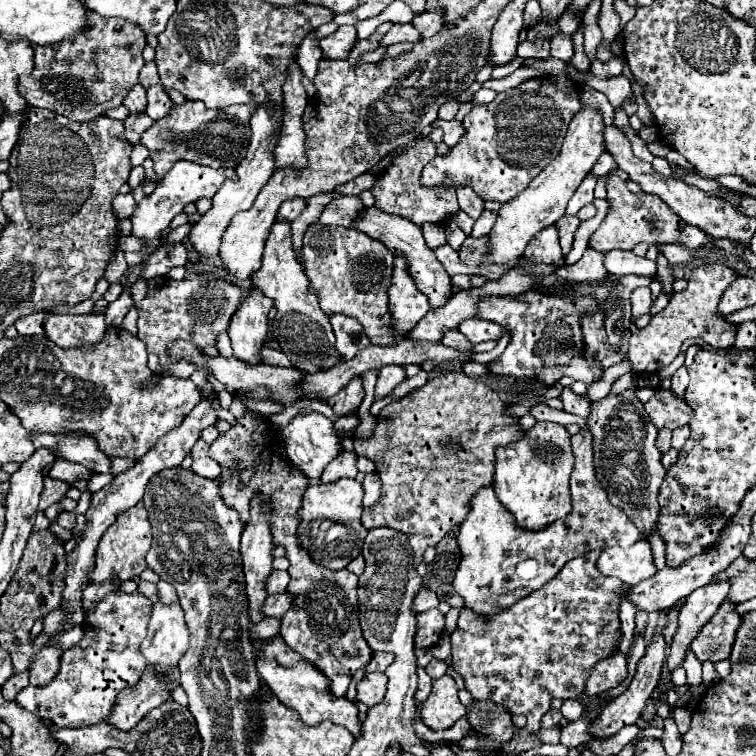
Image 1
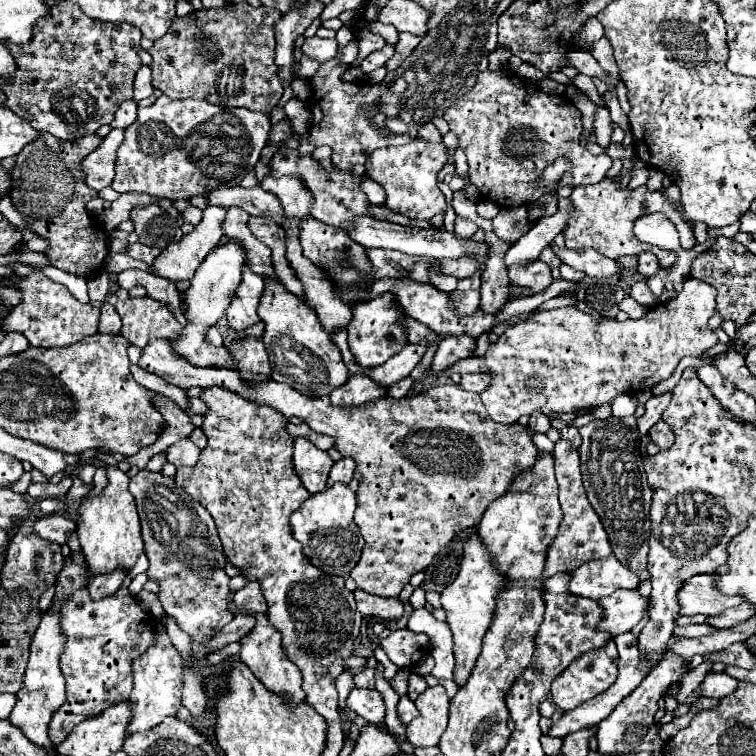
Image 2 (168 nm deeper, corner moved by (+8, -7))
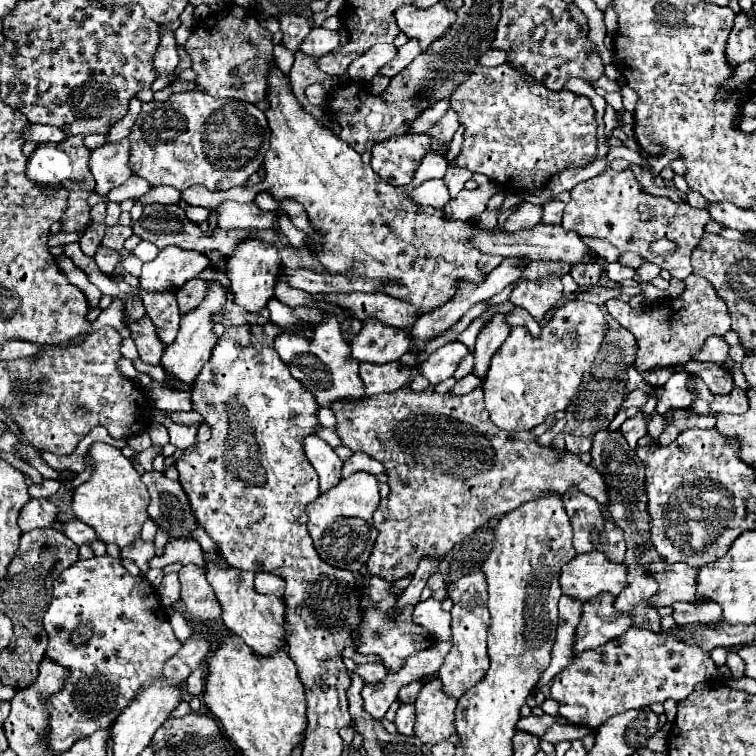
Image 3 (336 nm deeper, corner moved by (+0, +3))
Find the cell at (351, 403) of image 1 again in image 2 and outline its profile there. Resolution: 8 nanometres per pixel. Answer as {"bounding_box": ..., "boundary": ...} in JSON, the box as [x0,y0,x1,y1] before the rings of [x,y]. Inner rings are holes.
{"bounding_box":[331,375,387,405],"boundary":[[[351,375],[343,387],[337,387],[331,393],[331,405],[363,405],[369,399],[381,399],[387,395],[387,387],[373,381],[369,375]]]}

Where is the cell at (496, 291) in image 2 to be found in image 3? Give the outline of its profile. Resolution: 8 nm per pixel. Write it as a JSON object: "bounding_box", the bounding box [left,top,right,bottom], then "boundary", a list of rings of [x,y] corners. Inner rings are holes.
{"bounding_box":[473,313,511,377],"boundary":[[[495,313],[491,317],[491,321],[481,329],[481,333],[477,335],[475,351],[473,351],[475,353],[475,367],[473,367],[475,375],[485,377],[493,353],[507,339],[509,331],[511,331],[511,327],[507,325],[507,315],[505,313]]]}

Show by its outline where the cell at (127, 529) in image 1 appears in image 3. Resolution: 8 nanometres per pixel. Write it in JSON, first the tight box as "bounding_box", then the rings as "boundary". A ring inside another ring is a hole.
{"bounding_box":[73,443,149,549],"boundary":[[[93,443],[89,455],[95,461],[95,473],[89,481],[73,491],[75,517],[95,529],[97,539],[103,543],[115,543],[119,549],[131,545],[141,535],[141,527],[147,521],[149,493],[141,481],[141,473],[133,467],[131,459],[123,457],[117,447],[105,443]]]}

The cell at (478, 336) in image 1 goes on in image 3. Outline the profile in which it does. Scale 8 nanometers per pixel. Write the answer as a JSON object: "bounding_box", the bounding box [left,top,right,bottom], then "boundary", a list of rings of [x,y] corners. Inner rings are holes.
{"bounding_box":[419,341,469,385],"boundary":[[[451,341],[447,345],[443,345],[441,349],[437,349],[427,361],[423,361],[419,371],[421,371],[421,375],[425,375],[429,379],[431,385],[437,385],[437,383],[453,377],[457,365],[461,363],[461,359],[467,353],[469,353],[467,345],[463,345],[461,341]]]}

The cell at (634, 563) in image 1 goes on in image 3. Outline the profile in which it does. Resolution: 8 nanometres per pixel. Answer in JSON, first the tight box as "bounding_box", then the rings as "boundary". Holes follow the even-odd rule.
{"bounding_box":[559,551,627,601],"boundary":[[[591,551],[563,565],[559,583],[563,593],[581,601],[589,601],[603,591],[617,595],[627,587],[627,567],[607,561],[601,551]]]}

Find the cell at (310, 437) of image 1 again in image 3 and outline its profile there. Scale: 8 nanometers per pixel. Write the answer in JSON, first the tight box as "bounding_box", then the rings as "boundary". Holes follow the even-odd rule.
{"bounding_box":[303,435,343,491],"boundary":[[[317,435],[307,437],[303,441],[303,447],[305,447],[307,459],[311,461],[311,465],[319,475],[321,491],[329,491],[331,487],[335,487],[341,481],[341,465],[343,465],[337,453]]]}

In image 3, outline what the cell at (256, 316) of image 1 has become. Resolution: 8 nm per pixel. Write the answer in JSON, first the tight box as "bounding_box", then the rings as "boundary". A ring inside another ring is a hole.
{"bounding_box":[227,237,281,313],"boundary":[[[249,237],[247,241],[243,241],[227,259],[227,277],[231,279],[231,297],[233,303],[241,305],[243,309],[255,313],[259,309],[265,309],[267,301],[273,297],[273,287],[275,287],[275,275],[281,269],[281,259],[275,251],[273,245],[257,239],[257,237]]]}

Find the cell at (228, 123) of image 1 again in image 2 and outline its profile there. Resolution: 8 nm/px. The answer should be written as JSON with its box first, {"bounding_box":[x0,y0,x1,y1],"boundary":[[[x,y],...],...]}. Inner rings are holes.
{"bounding_box":[111,95,271,201],"boundary":[[[161,95],[151,107],[139,107],[135,123],[125,129],[125,139],[117,151],[117,161],[115,161],[117,173],[111,187],[119,193],[137,191],[137,193],[149,193],[153,197],[163,197],[171,201],[191,199],[197,195],[205,197],[215,189],[235,187],[243,181],[243,177],[249,171],[255,169],[261,149],[267,145],[269,129],[271,129],[271,123],[267,113],[247,111],[243,107],[225,109],[197,99],[175,101],[167,95]]]}

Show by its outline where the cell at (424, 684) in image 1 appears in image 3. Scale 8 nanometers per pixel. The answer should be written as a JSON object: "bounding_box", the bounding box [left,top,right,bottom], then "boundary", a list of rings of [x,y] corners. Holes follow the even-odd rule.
{"bounding_box":[395,703,415,735],"boundary":[[[403,703],[397,711],[397,717],[395,717],[395,725],[397,725],[397,731],[403,733],[403,735],[413,735],[413,725],[415,725],[415,705],[413,703]]]}

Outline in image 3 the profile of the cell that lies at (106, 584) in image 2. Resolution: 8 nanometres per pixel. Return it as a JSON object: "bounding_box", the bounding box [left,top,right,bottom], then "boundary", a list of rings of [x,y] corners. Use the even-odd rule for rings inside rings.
{"bounding_box":[121,539,155,573],"boundary":[[[141,539],[127,545],[127,549],[121,549],[121,559],[131,559],[143,573],[149,571],[149,561],[155,557],[155,547],[153,543],[143,543]]]}

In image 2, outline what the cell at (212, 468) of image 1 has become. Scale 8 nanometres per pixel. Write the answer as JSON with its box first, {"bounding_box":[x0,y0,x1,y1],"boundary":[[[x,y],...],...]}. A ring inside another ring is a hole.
{"bounding_box":[165,439,201,467],"boundary":[[[181,439],[167,447],[165,459],[167,463],[173,463],[175,467],[195,467],[195,463],[199,461],[199,453],[201,451],[193,441]]]}

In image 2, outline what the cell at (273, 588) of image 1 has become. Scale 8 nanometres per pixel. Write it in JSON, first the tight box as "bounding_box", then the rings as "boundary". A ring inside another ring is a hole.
{"bounding_box":[233,581,267,613],"boundary":[[[249,581],[243,589],[239,589],[233,595],[233,599],[235,603],[239,603],[239,607],[251,607],[251,611],[263,611],[263,613],[267,611],[267,603],[259,581]]]}

